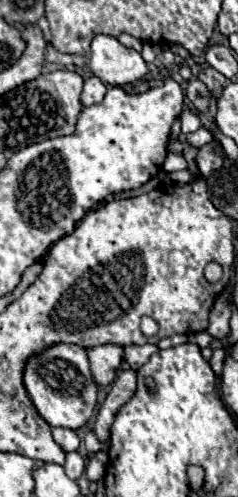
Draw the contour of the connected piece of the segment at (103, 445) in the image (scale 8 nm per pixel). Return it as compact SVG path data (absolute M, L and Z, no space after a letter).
M88 432L88 434L86 434L86 448L88 448L88 452L100 452L100 450L102 450L102 452L108 452L110 440L100 442L94 432Z

